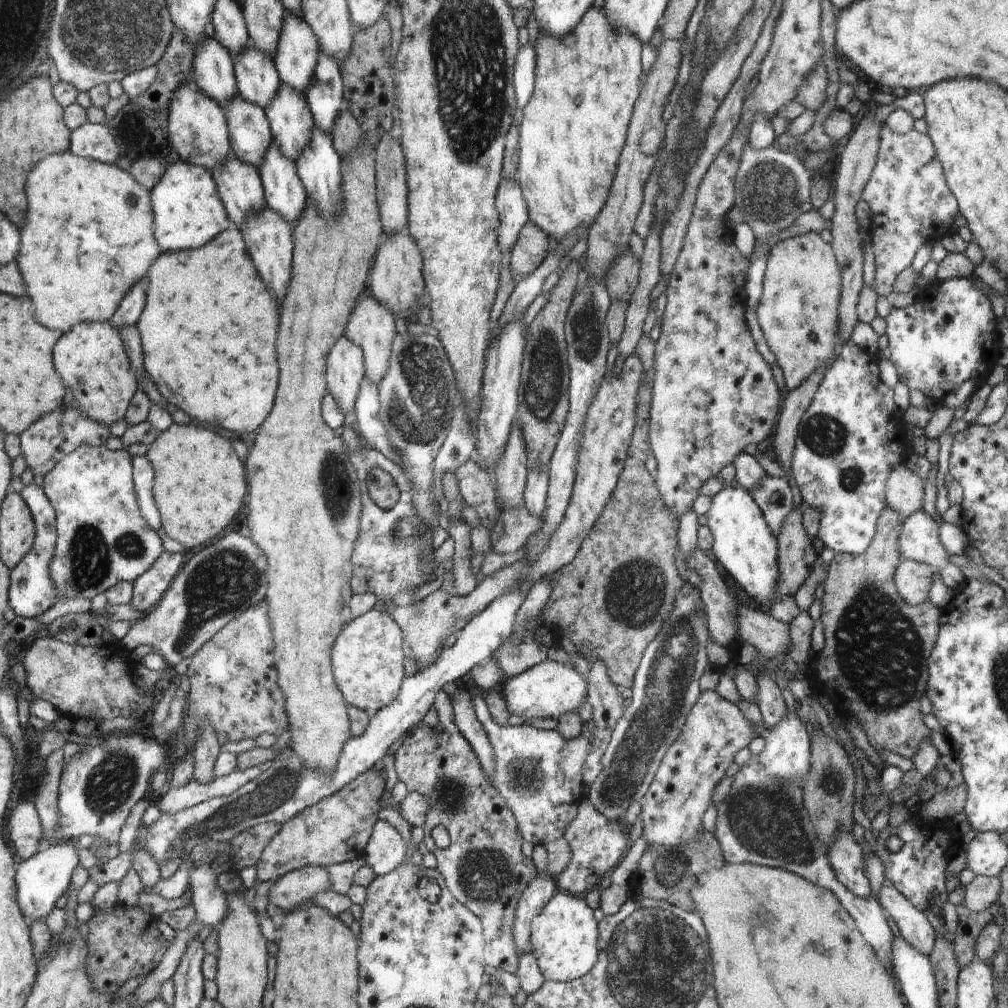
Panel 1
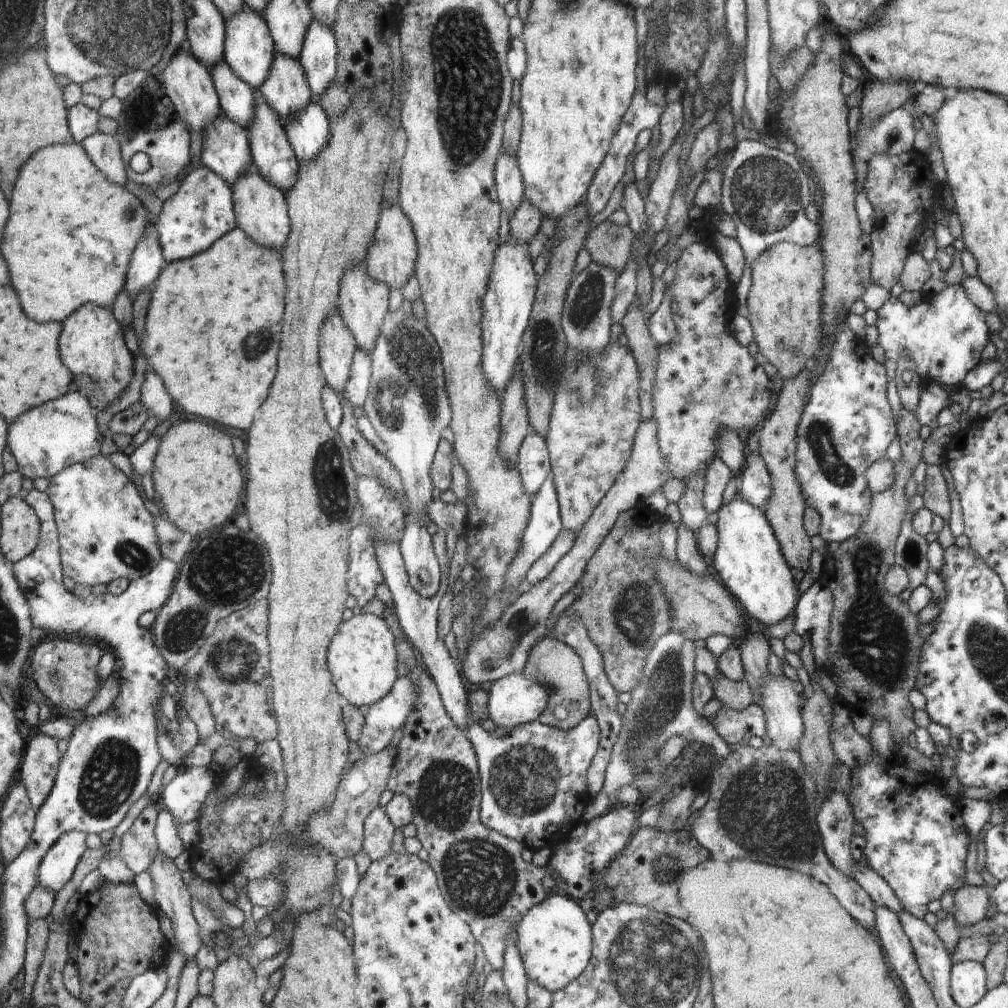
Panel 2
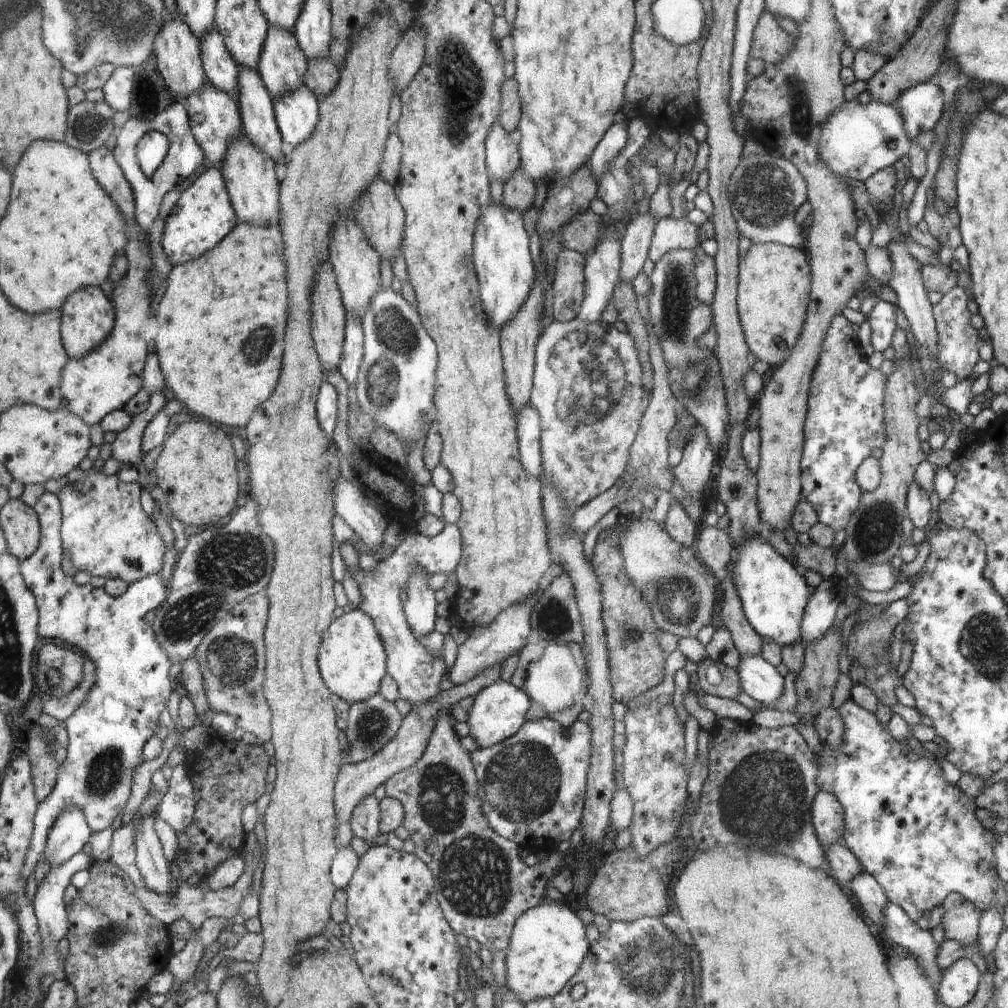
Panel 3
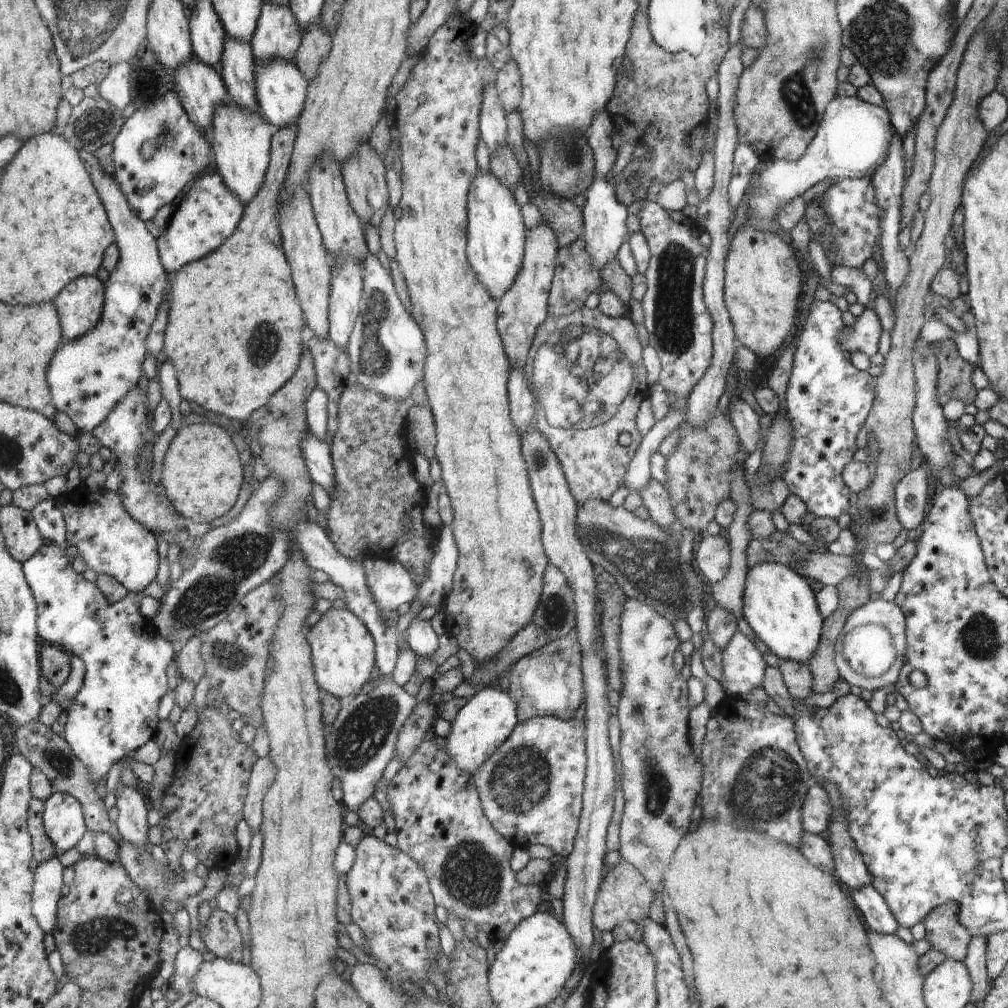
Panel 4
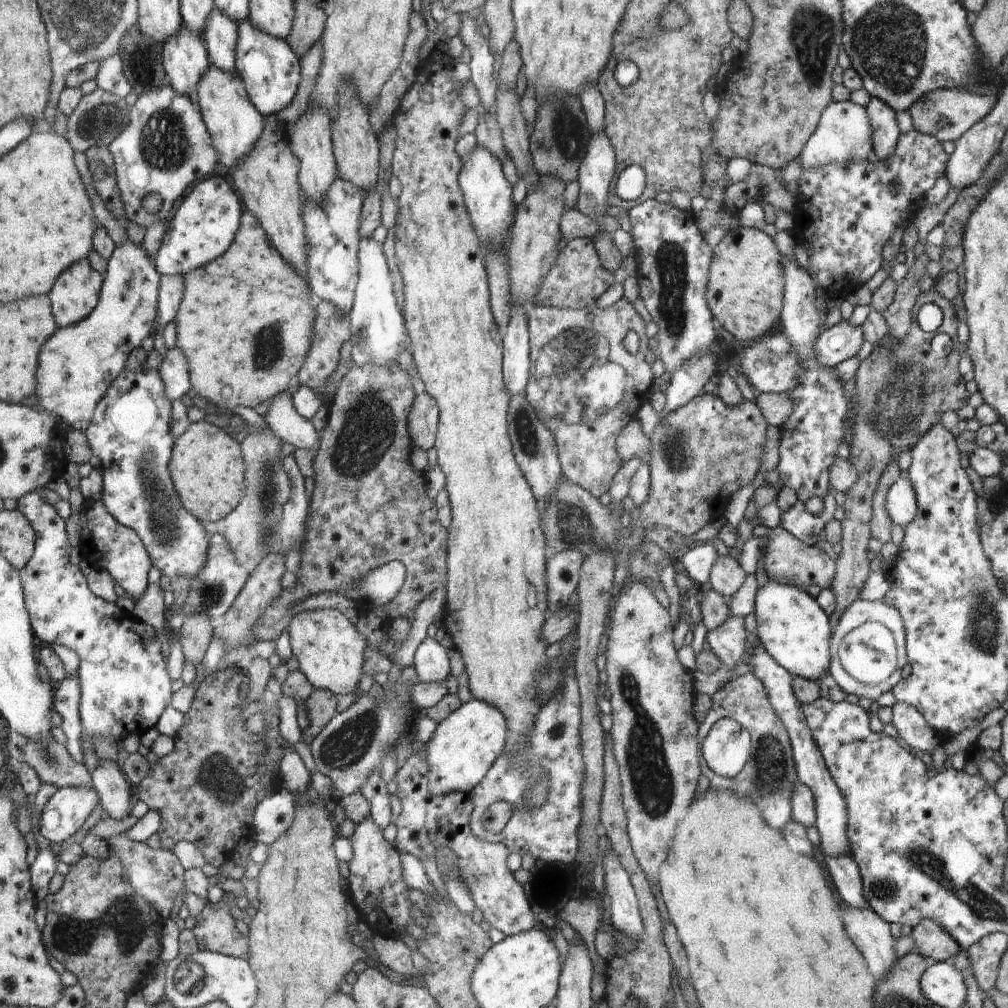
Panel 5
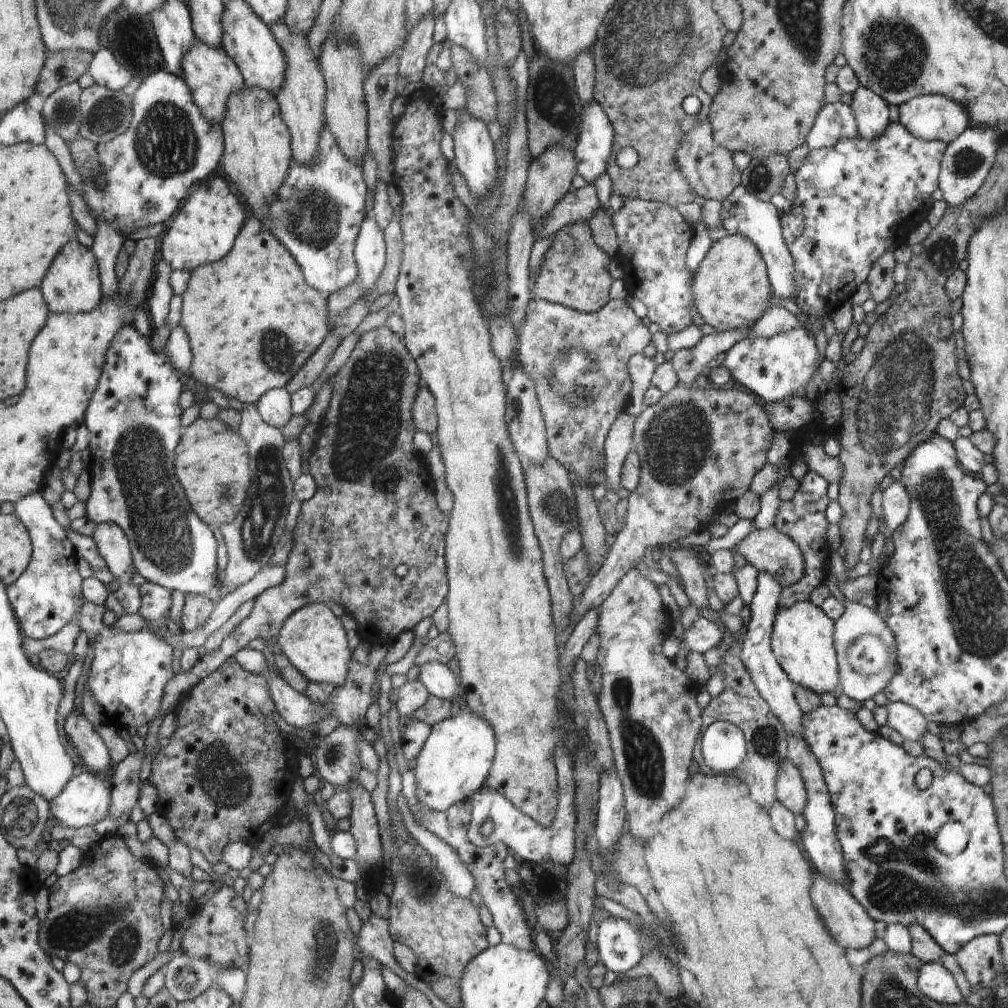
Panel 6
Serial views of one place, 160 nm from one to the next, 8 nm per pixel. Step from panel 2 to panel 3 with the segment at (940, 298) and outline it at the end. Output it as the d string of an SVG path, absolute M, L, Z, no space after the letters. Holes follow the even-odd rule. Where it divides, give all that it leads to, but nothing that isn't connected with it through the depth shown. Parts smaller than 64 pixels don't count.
M956 286L943 294L940 302L933 306L933 317L938 335L937 361L940 361L942 372L954 372L959 381L971 374L979 360L976 342L980 334L970 325L972 312L967 307L970 299L968 291ZM878 300L868 315L871 344L876 352L884 352L891 345L896 328L896 310L892 303Z

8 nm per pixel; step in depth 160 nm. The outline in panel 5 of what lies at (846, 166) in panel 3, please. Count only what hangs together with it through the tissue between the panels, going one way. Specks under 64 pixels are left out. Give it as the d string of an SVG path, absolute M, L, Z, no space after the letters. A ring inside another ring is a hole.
M850 100L834 101L823 110L818 126L807 140L807 144L803 146L798 160L804 169L823 167L832 163L846 166L854 161L872 160L874 142L871 136L870 116L868 116L866 108L852 103Z

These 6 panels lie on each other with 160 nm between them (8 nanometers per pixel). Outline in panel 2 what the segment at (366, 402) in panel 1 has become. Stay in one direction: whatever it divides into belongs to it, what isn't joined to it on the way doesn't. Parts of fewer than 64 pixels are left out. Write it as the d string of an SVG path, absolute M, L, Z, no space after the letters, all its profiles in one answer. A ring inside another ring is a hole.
M358 348L353 358L346 382L346 398L354 407L362 406L369 391L372 358L363 348Z

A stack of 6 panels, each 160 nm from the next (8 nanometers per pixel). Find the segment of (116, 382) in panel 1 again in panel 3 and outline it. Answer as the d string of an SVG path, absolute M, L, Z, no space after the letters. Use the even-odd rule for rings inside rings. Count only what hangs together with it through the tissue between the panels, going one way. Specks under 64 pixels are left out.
M89 286L86 289L78 289L68 298L68 306L60 308L64 314L64 346L69 358L81 359L88 353L95 352L100 345L106 344L110 338L116 319L110 300L102 294L100 287Z

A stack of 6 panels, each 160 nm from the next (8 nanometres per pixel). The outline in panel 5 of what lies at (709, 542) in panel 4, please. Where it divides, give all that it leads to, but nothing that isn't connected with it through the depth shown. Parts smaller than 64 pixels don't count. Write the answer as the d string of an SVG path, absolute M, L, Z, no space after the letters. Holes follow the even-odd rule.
M720 555L714 566L711 568L708 586L714 589L718 594L736 594L738 589L744 584L746 575L740 563L729 555Z

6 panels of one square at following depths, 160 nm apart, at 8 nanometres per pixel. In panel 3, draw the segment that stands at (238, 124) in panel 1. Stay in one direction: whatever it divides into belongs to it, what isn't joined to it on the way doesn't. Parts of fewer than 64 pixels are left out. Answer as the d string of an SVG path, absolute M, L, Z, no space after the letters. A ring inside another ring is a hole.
M215 28L206 37L200 38L203 69L208 84L234 96L238 92L239 66Z

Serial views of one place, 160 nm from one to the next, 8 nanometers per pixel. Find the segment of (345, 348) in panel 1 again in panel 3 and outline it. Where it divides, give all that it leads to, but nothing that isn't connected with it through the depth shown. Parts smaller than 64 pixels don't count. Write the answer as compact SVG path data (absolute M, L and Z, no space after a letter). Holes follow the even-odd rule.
M330 260L324 261L318 272L314 292L312 292L312 336L315 341L315 349L319 351L323 365L329 371L338 369L342 362L346 322L346 307L343 305L342 292L339 290L335 269Z

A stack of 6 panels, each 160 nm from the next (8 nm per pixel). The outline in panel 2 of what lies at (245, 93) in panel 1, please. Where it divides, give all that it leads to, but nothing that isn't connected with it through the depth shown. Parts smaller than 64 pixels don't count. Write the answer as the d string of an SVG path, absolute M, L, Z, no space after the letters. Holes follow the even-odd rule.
M246 4L225 20L226 40L223 60L235 71L236 76L252 88L260 89L270 76L271 66L276 56L275 41L267 21Z

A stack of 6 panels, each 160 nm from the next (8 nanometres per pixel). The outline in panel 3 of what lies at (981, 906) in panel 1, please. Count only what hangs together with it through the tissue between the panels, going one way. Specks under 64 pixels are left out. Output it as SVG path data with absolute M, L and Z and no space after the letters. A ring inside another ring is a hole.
M950 893L941 904L944 915L941 926L944 928L946 939L952 939L965 946L965 957L971 960L982 972L987 968L981 956L976 956L974 944L978 938L980 917L983 912L976 908L973 902L964 898L960 893Z

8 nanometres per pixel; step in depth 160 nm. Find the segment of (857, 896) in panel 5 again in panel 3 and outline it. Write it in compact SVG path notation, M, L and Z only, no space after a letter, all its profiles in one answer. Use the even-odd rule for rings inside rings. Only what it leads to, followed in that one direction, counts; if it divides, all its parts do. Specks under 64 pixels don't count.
M888 901L883 910L881 932L894 945L906 949L919 960L936 990L942 971L936 964L939 944L934 942L930 930L925 931L918 928L897 904Z

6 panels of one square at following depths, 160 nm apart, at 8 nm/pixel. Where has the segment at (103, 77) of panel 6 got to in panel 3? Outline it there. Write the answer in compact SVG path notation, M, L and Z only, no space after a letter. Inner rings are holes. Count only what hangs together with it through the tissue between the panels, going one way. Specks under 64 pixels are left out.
M115 67L110 80L103 86L105 101L115 111L127 111L135 83L135 67Z

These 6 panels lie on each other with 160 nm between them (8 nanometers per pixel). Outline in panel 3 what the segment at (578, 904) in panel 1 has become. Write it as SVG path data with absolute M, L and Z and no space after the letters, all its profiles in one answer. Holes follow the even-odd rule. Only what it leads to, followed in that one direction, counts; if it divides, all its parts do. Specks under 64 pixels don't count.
M544 901L516 919L510 946L505 952L505 980L521 1003L555 997L579 972L582 960L586 960L591 950L584 930L579 915L565 902Z

